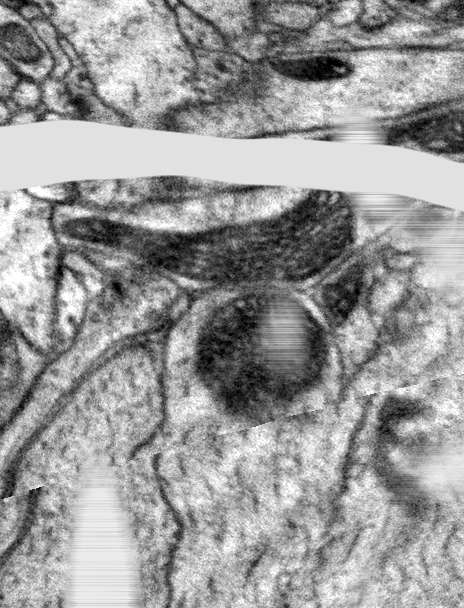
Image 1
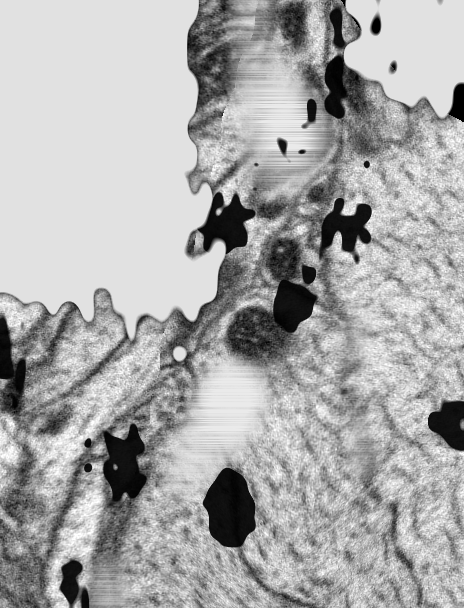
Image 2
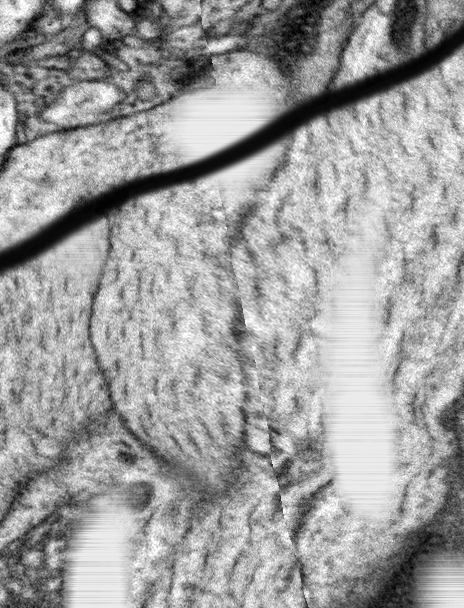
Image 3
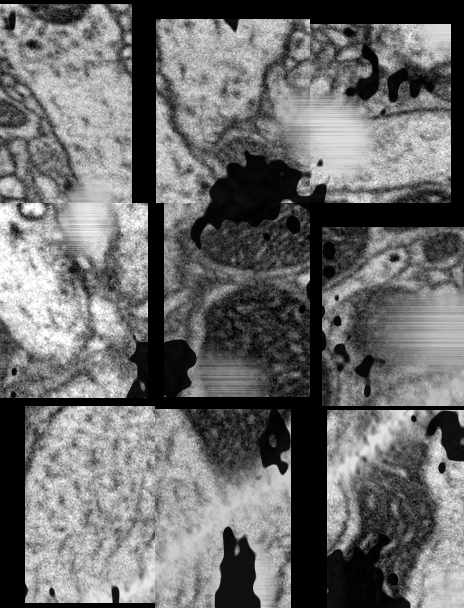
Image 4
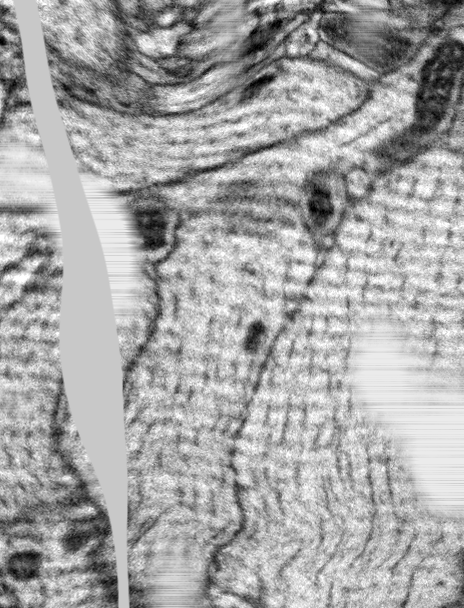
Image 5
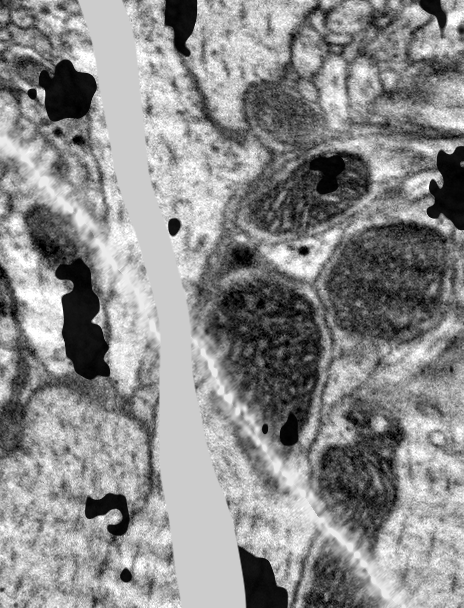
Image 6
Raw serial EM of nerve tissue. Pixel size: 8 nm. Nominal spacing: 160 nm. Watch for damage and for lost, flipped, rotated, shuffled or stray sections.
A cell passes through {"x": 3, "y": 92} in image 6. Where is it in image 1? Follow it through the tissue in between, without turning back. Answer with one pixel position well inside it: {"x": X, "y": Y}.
{"x": 0, "y": 81}

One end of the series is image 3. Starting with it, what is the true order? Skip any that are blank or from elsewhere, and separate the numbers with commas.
3, 5, 2, 1, 4, 6

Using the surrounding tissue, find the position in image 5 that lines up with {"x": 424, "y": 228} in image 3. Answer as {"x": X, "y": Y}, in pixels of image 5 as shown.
{"x": 413, "y": 300}

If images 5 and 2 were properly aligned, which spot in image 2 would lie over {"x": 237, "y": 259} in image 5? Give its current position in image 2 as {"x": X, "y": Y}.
{"x": 230, "y": 333}

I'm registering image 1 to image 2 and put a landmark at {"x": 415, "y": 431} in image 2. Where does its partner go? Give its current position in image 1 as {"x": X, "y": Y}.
{"x": 356, "y": 476}

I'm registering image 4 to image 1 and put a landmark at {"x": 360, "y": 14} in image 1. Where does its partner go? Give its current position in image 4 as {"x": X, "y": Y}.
{"x": 336, "y": 78}

